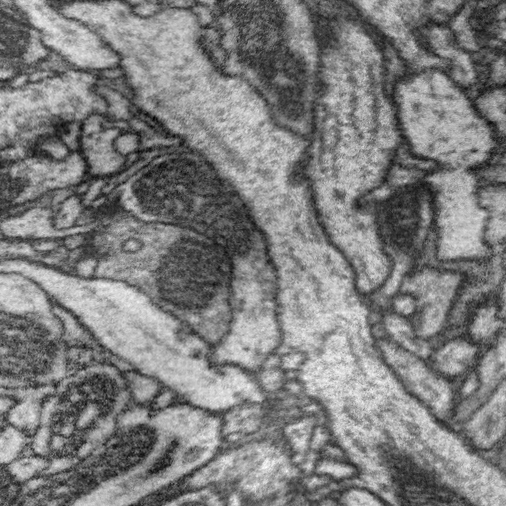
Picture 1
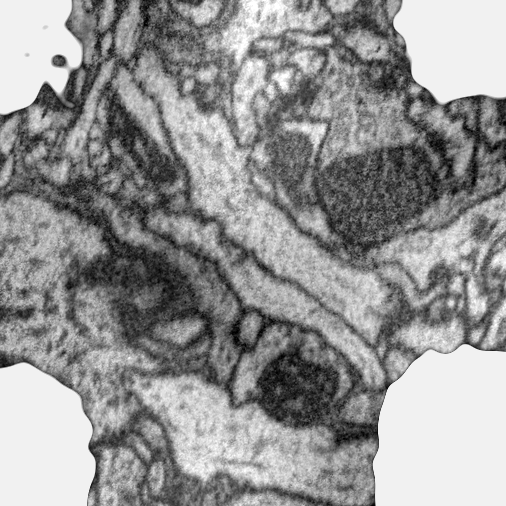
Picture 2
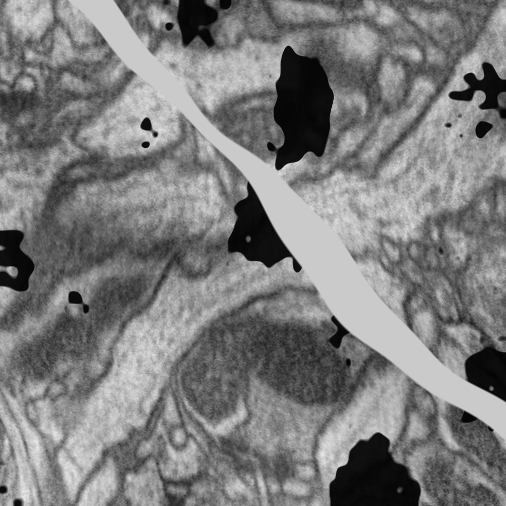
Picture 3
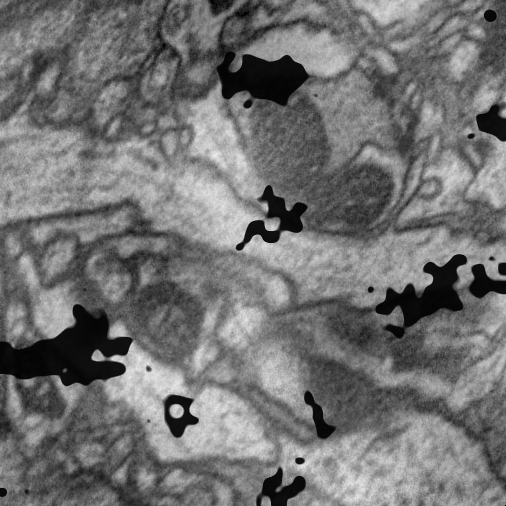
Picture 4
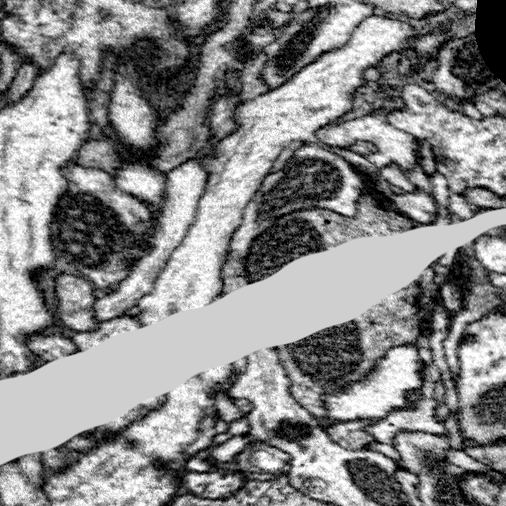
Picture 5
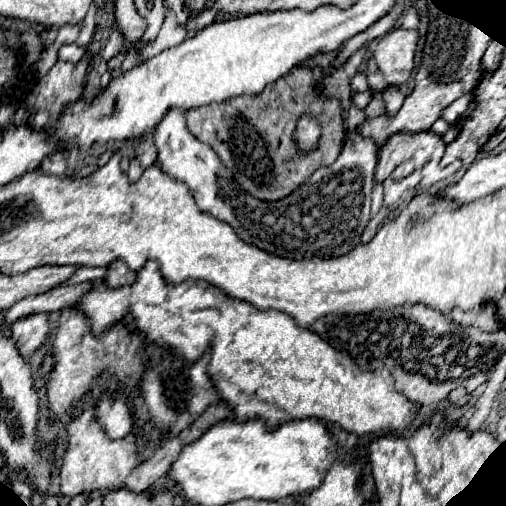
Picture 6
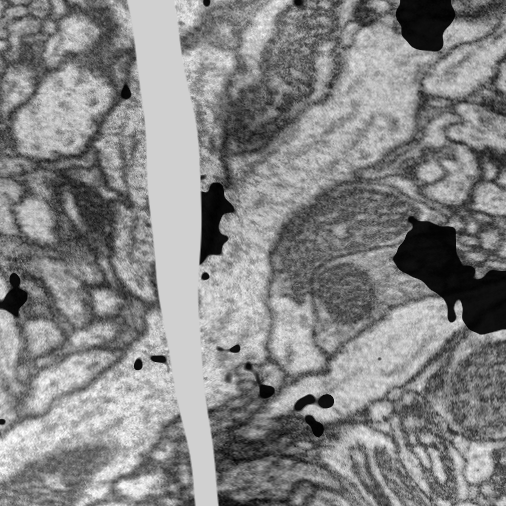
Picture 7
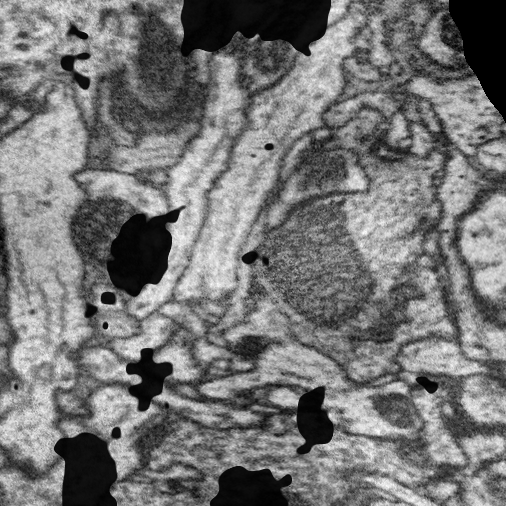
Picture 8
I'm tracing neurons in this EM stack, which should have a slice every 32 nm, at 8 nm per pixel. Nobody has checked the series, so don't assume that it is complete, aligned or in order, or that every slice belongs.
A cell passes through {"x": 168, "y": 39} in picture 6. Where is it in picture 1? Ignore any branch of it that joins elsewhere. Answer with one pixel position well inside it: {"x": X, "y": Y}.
{"x": 141, "y": 390}

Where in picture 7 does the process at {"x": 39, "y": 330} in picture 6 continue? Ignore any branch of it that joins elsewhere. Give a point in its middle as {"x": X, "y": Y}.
{"x": 41, "y": 337}

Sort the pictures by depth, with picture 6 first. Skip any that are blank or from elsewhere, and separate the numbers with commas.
6, 7, 1, 3, 4, 5, 2, 8

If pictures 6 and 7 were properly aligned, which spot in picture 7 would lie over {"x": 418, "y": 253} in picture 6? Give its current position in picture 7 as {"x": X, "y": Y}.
{"x": 367, "y": 108}

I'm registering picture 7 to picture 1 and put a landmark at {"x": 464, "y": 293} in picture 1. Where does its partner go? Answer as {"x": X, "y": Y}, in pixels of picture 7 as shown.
{"x": 42, "y": 279}

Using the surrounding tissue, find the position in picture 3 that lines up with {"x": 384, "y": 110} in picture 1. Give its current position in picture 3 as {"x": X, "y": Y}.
{"x": 140, "y": 175}

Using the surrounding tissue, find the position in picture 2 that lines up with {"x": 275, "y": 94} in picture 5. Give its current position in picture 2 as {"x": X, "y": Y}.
{"x": 191, "y": 180}

